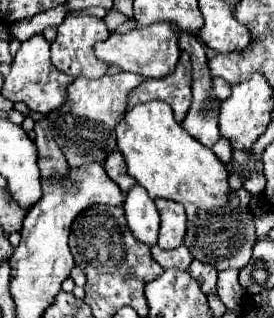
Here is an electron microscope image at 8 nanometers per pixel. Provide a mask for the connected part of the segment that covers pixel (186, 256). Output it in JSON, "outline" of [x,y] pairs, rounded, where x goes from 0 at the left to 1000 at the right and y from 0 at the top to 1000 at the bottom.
{"outline":[[[664,764],[657,777],[642,777],[642,783],[620,783],[620,789],[584,783],[577,770],[555,770],[555,777],[547,777],[547,789],[555,789],[562,821],[569,821],[569,827],[584,827],[599,846],[613,846],[613,840],[686,846],[686,833],[701,827],[701,802],[686,796],[686,777],[679,777],[672,764]]]}

